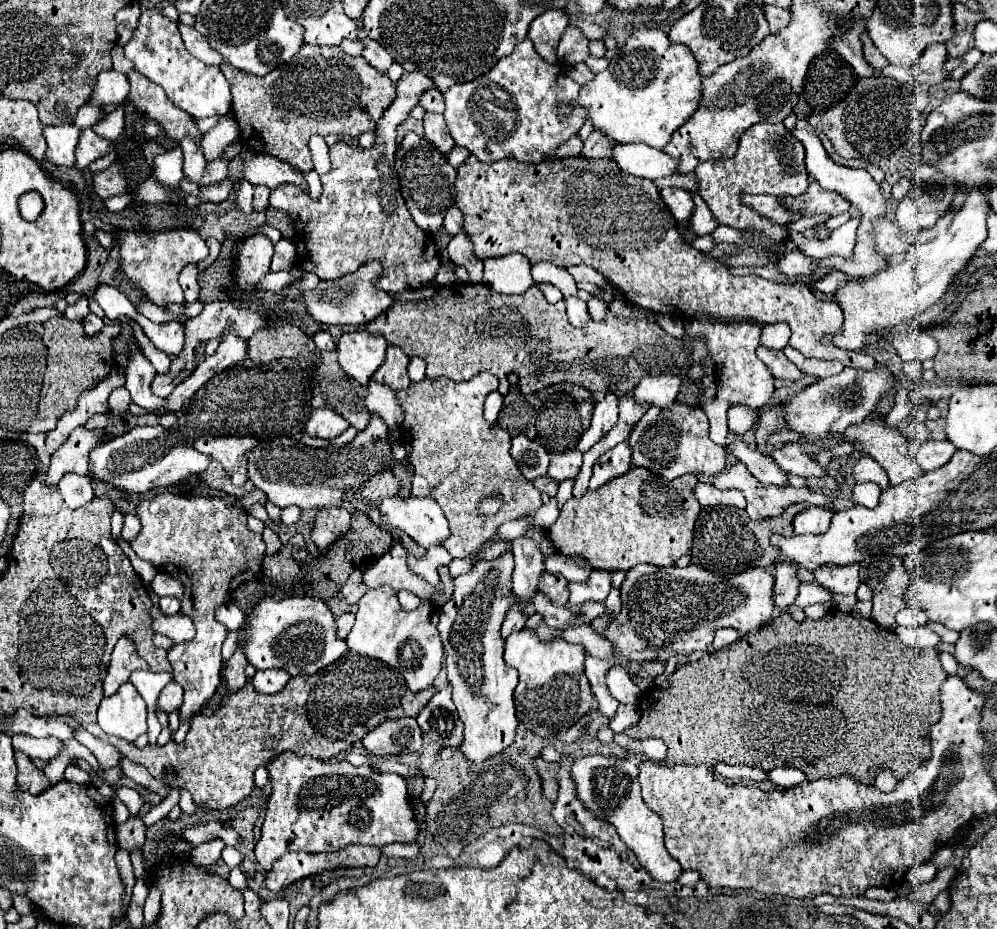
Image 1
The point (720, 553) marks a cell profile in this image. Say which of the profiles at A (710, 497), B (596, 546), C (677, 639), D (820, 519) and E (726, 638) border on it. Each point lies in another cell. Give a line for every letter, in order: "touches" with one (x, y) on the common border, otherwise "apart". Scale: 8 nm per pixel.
A: touches (718, 506)
B: touches (692, 535)
C: touches (729, 574)
D: touches (793, 519)
E: apart

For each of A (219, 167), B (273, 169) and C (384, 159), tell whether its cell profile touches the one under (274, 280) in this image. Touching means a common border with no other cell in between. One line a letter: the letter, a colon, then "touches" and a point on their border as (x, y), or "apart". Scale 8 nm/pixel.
A: apart
B: apart
C: touches (300, 268)

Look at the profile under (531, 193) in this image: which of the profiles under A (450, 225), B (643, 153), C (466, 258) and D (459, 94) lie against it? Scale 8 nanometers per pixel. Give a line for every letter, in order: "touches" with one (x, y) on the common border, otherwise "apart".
A: touches (462, 213)
B: touches (629, 173)
C: touches (472, 244)
D: touches (507, 157)

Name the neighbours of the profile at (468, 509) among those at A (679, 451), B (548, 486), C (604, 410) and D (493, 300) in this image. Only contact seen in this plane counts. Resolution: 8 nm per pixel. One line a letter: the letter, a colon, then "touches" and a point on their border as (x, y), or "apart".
A: apart
B: touches (536, 486)
C: apart
D: touches (470, 378)

